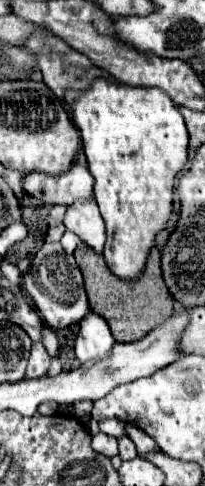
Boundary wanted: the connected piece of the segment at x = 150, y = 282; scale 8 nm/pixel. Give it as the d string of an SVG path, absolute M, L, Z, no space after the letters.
M80 242L78 248L74 250L74 258L82 270L82 276L84 276L90 308L108 322L116 342L136 342L138 338L144 338L154 326L162 324L166 318L172 316L174 298L168 292L168 286L164 284L164 278L162 278L158 248L152 248L146 270L142 274L142 280L138 280L138 282L124 282L124 280L116 278L106 268L102 254L96 254L84 242Z

